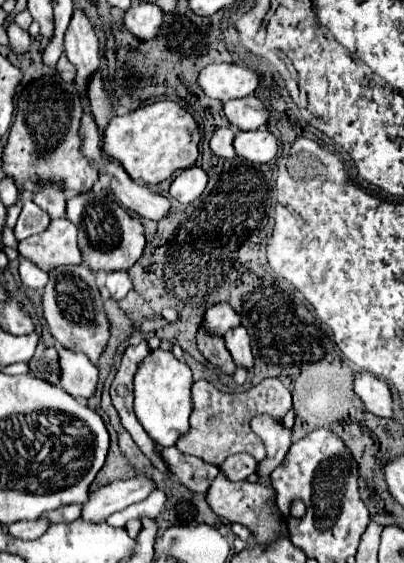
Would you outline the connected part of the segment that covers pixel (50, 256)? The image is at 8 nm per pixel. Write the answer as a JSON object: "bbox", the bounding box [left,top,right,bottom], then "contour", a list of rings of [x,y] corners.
{"bbox":[19,219,81,271],"contour":[[[69,219],[51,221],[43,233],[19,241],[19,253],[43,271],[49,271],[49,267],[81,263],[81,253],[77,249],[77,227],[69,223]]]}

